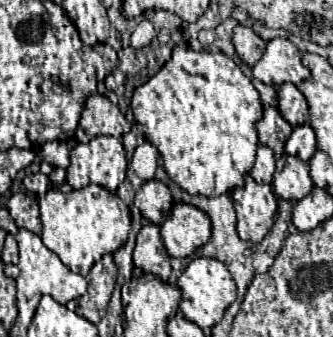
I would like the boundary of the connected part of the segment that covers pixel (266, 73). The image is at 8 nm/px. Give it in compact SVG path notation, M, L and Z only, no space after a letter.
M274 38L266 44L264 56L252 66L254 78L264 84L300 84L310 78L310 70L302 64L300 50L288 38Z

